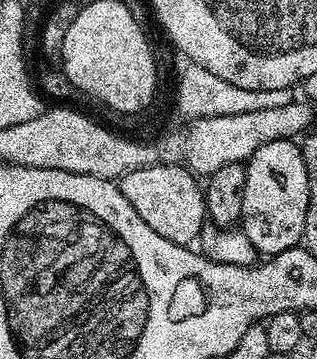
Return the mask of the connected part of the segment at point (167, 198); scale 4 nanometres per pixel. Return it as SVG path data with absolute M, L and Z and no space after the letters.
M158 163L136 169L120 178L119 188L127 203L139 211L139 219L143 219L151 231L159 231L163 239L189 247L200 238L207 224L203 185L184 165Z

